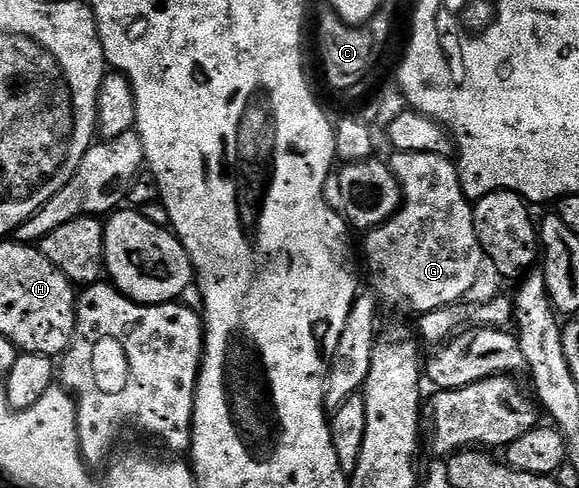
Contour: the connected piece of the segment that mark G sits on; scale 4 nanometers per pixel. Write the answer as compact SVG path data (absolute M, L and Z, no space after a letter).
M474 224L467 225L378 225L370 230L363 241L367 252L367 265L371 268L371 281L375 284L374 292L380 302L388 301L391 305L404 305L412 309L415 315L432 313L445 309L449 305L458 305L463 296L479 281L479 272L485 269L483 248L477 239Z

